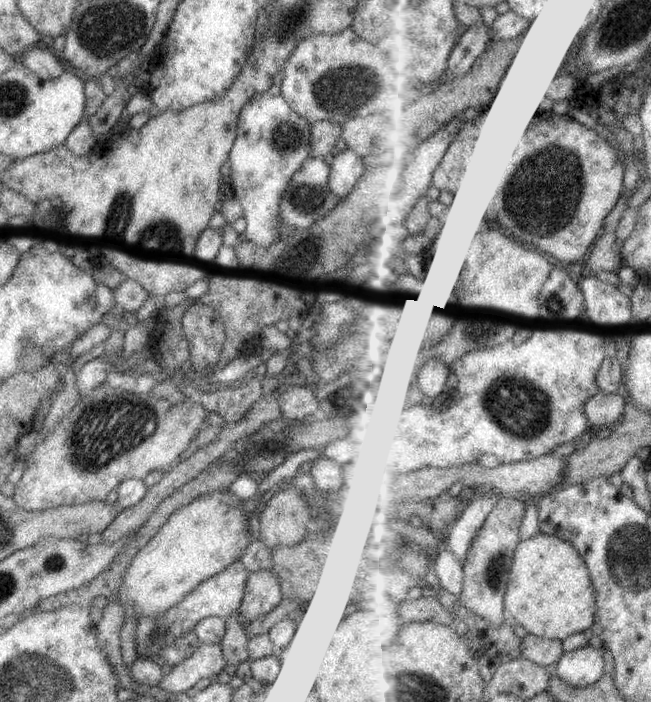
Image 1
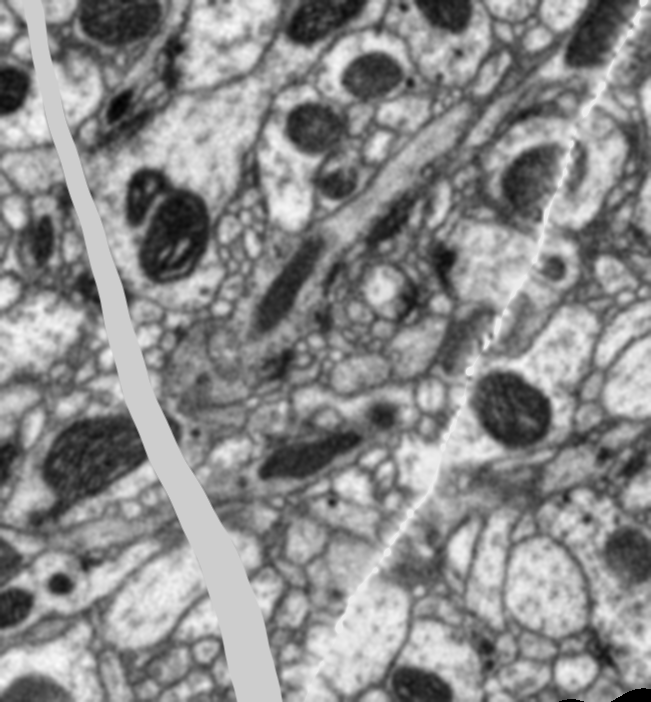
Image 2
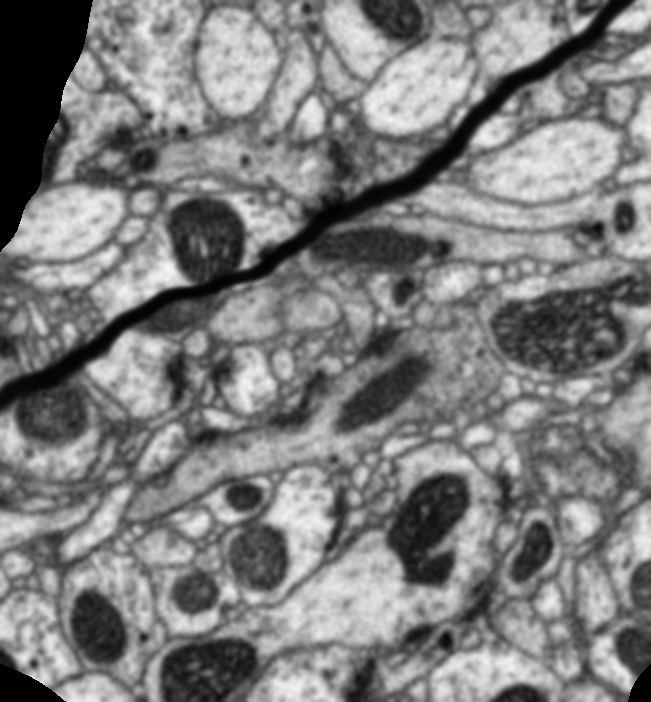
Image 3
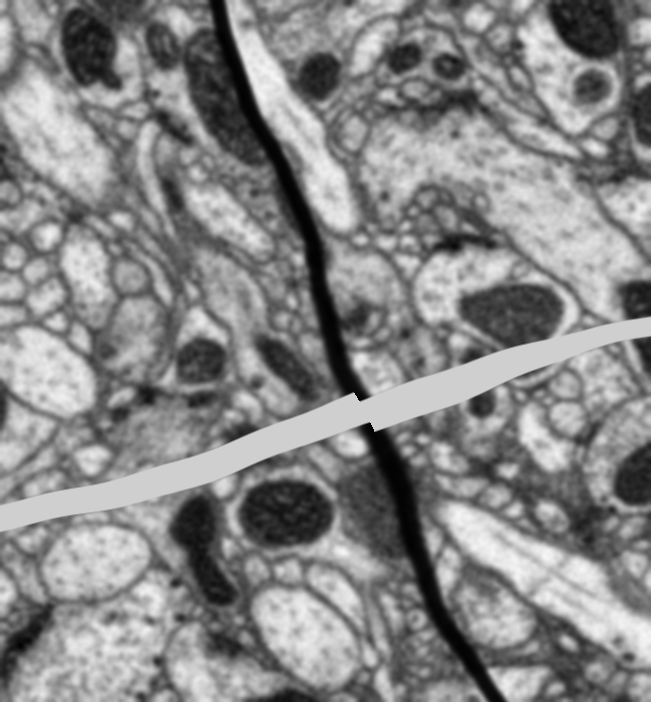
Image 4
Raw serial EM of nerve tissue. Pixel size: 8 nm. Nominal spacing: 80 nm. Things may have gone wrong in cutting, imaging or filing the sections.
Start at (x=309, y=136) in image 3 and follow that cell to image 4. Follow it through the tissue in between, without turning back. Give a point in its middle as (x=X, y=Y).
(x=90, y=460)

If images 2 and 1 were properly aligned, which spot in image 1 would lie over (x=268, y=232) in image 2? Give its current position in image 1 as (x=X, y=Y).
(x=243, y=249)

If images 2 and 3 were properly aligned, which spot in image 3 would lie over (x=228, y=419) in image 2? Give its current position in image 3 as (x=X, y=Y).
(x=441, y=315)

